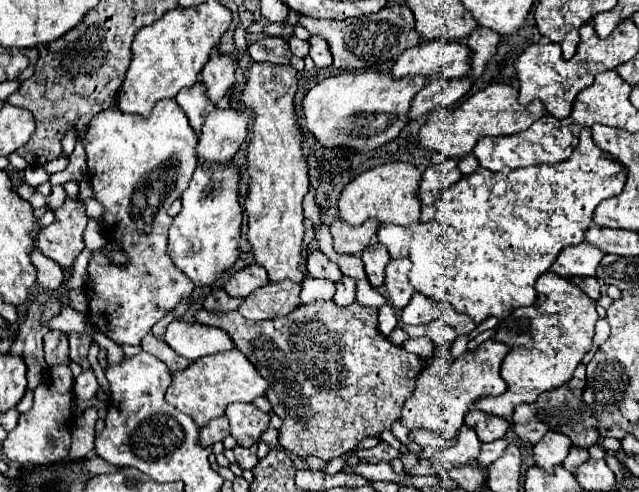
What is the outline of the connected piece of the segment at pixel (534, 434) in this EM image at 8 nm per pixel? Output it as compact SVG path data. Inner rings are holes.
M580 363L574 371L574 377L570 381L566 381L564 385L552 389L552 391L546 391L542 393L534 403L530 405L520 405L516 407L514 411L514 417L512 417L512 427L516 431L516 435L522 439L522 441L530 441L530 443L538 443L546 431L562 431L566 433L572 444L578 449L588 449L590 445L594 445L598 441L598 431L596 431L596 417L592 413L590 407L586 407L582 403L582 391L584 391L584 385L586 385L586 365Z

